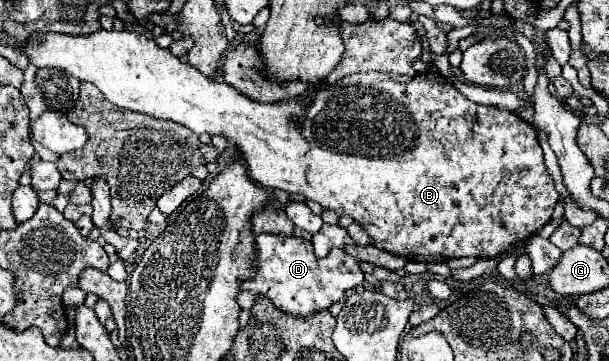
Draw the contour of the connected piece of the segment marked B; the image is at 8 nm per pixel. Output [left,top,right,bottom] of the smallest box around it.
[23,30,559,262]

